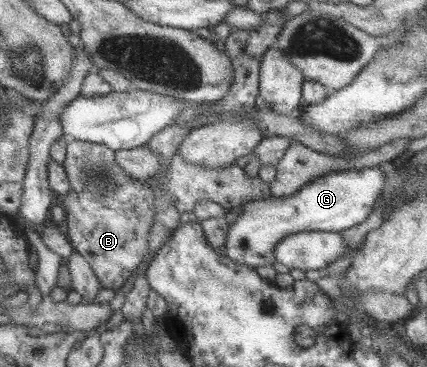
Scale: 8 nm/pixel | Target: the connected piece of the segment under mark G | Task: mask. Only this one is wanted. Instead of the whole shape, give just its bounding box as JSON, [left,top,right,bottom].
[224,164,389,267]

